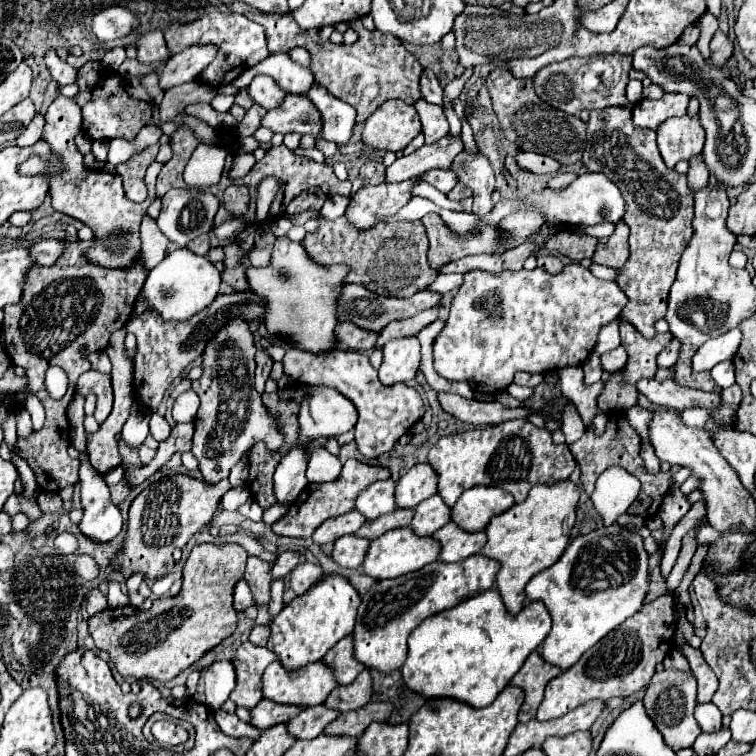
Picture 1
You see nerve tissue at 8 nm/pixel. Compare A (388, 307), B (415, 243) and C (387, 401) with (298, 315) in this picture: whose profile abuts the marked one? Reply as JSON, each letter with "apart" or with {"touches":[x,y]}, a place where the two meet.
{"A":{"touches":[337,303]},"B":{"touches":[326,266]},"C":{"touches":[313,351]}}

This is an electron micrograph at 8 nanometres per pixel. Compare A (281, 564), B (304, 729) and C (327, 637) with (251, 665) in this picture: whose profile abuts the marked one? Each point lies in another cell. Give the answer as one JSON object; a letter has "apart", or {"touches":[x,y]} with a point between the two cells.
{"A":"apart","B":"apart","C":{"touches":[273,651]}}

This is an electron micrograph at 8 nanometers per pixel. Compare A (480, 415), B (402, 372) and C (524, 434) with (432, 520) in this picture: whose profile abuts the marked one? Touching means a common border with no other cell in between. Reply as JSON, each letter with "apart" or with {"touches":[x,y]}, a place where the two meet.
{"A":"apart","B":"apart","C":{"touches":[443,500]}}

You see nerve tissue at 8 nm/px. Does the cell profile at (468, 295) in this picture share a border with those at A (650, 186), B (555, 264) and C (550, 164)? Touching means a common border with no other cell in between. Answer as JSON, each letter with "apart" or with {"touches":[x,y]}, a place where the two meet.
{"A":{"touches":[624,294]},"B":{"touches":[548,271]},"C":"apart"}

